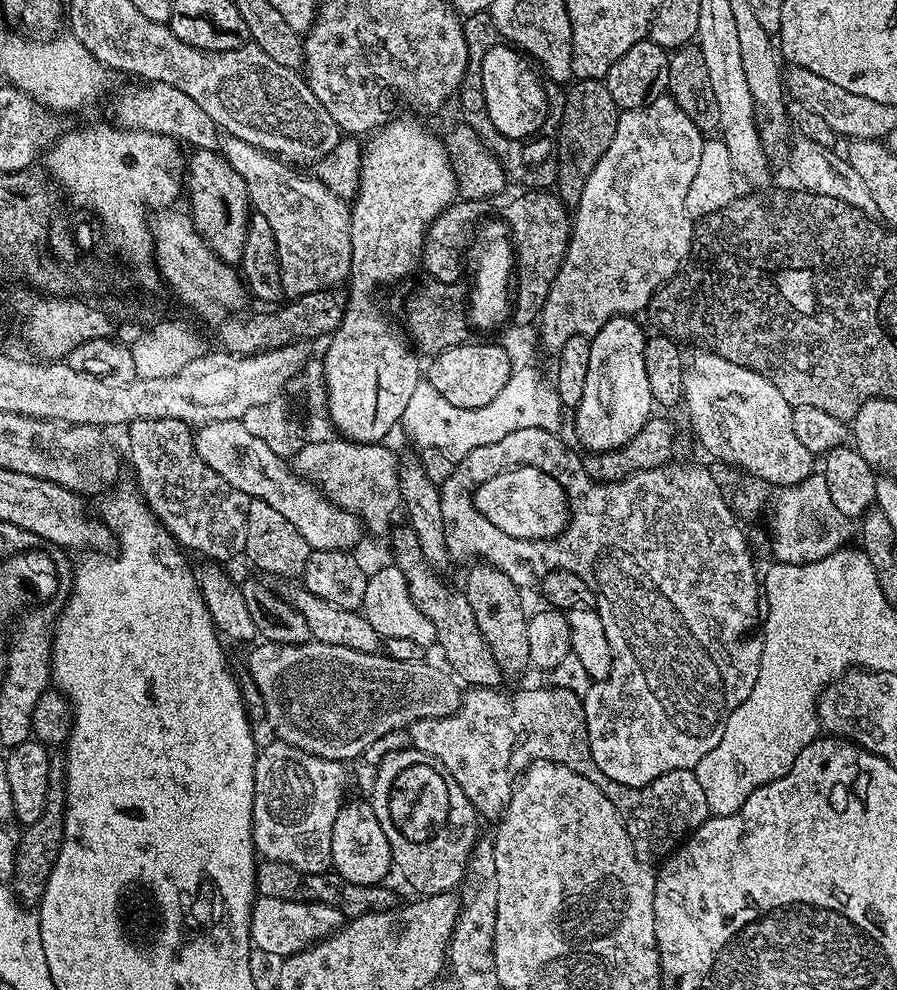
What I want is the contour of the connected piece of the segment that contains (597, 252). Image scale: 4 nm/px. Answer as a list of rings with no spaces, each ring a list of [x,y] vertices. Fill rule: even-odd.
[[[665,94],[640,108],[625,108],[618,118],[614,138],[598,166],[586,178],[586,190],[574,205],[568,249],[562,266],[550,286],[548,300],[538,317],[539,343],[552,354],[575,336],[595,336],[603,324],[615,316],[643,313],[652,296],[687,261],[692,250],[693,217],[686,214],[686,193],[698,165],[702,163],[705,133]]]

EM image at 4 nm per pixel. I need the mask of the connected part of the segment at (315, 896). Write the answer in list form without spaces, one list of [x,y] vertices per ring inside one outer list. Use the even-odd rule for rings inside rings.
[[[261,859],[256,865],[256,890],[257,893],[266,898],[282,898],[286,902],[310,902],[315,900],[318,904],[326,906],[334,906],[339,908],[340,913],[345,918],[361,916],[362,914],[370,914],[371,912],[388,912],[397,907],[398,899],[390,889],[386,886],[370,886],[370,885],[354,885],[341,881],[339,873],[335,870],[326,872],[303,872],[294,866],[286,866],[282,862],[274,862],[273,860]]]

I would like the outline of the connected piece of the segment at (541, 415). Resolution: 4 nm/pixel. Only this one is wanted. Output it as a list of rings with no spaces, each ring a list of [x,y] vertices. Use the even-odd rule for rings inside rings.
[[[535,367],[524,370],[512,370],[506,386],[492,399],[487,406],[463,408],[450,406],[434,386],[426,378],[421,378],[418,386],[410,394],[406,410],[402,414],[400,424],[408,436],[417,444],[417,449],[433,448],[442,450],[442,454],[457,462],[475,450],[478,446],[489,446],[490,442],[499,442],[506,434],[514,434],[514,430],[546,430],[559,433],[560,412],[562,405],[555,387],[548,384],[535,372]]]

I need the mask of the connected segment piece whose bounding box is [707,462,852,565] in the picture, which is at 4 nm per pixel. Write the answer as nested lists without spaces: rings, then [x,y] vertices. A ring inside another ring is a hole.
[[[712,462],[707,465],[708,469],[710,470],[710,476],[717,483],[719,486],[720,493],[723,494],[724,500],[727,501],[728,504],[731,506],[731,510],[737,516],[737,519],[741,521],[747,522],[753,518],[756,512],[762,511],[768,500],[770,500],[770,506],[772,508],[772,518],[770,520],[770,550],[774,557],[773,561],[775,563],[780,563],[784,565],[804,565],[809,564],[810,562],[814,562],[815,560],[821,560],[822,558],[826,558],[831,554],[831,552],[838,552],[841,548],[845,547],[849,543],[848,540],[852,536],[852,532],[848,528],[844,528],[844,524],[846,524],[846,518],[842,514],[842,510],[838,510],[838,506],[834,506],[834,502],[830,502],[830,489],[826,487],[826,478],[824,477],[823,471],[816,470],[813,471],[811,476],[806,477],[802,482],[790,485],[779,485],[776,487],[773,484],[766,482],[765,479],[758,478],[756,475],[750,475],[748,473],[739,473],[737,469],[730,464],[725,464],[723,462]]]

